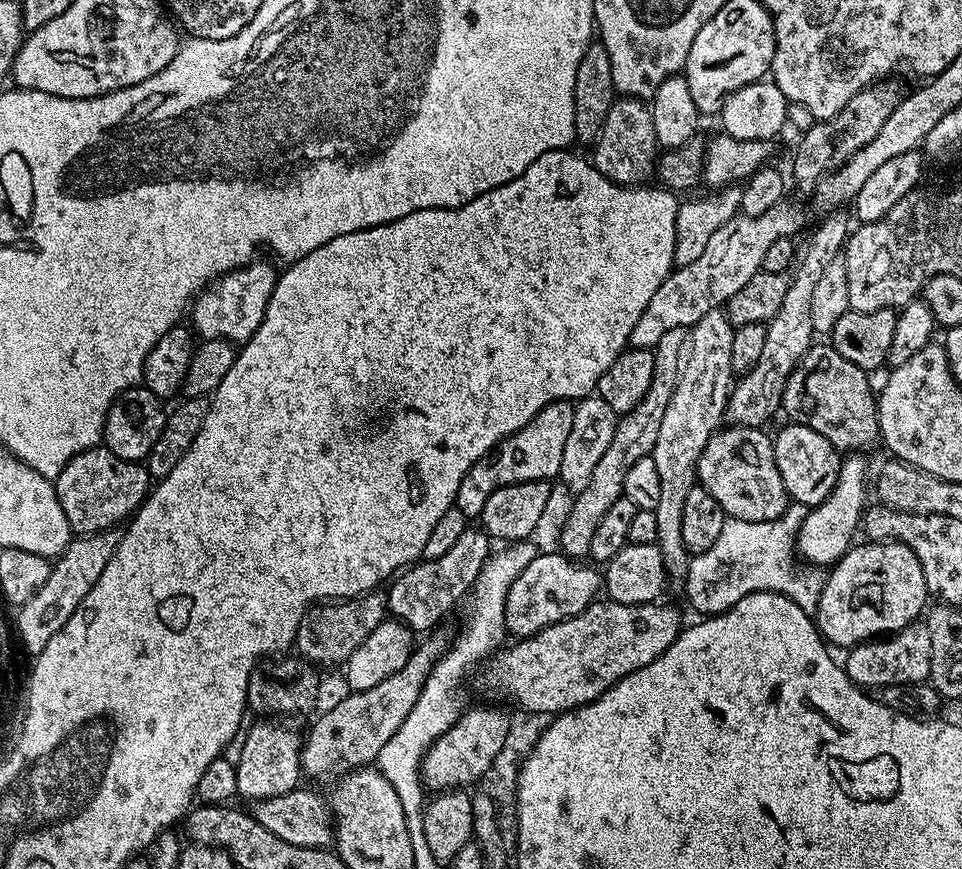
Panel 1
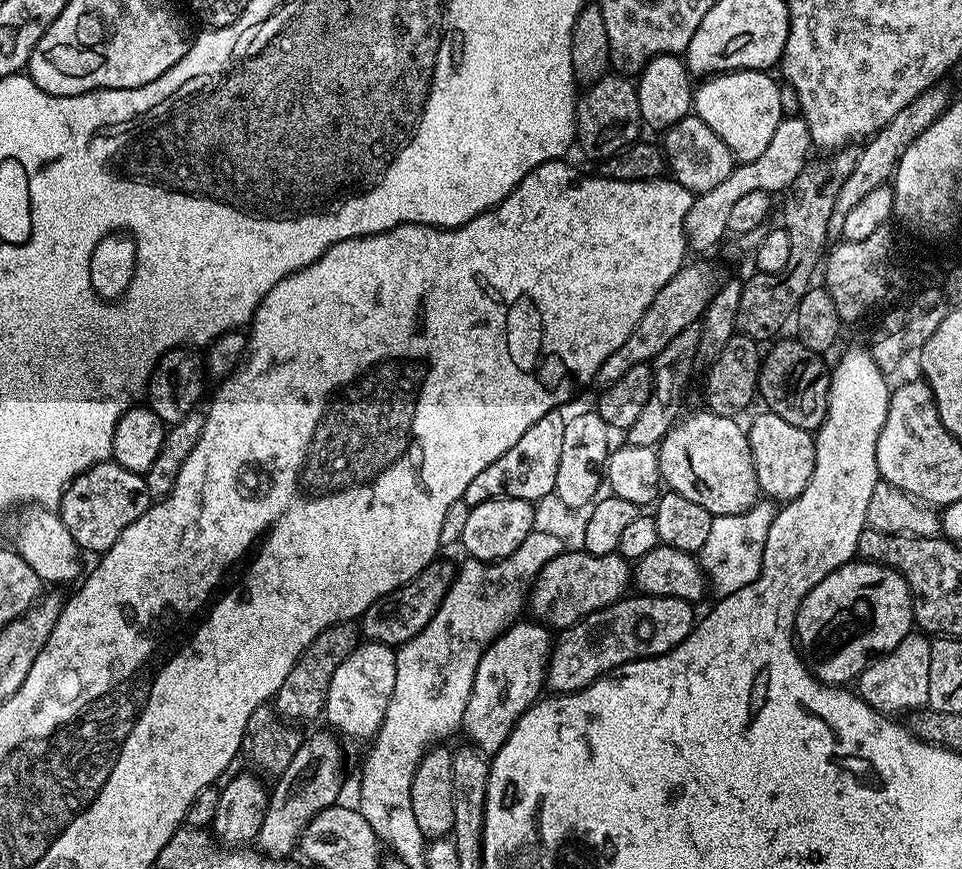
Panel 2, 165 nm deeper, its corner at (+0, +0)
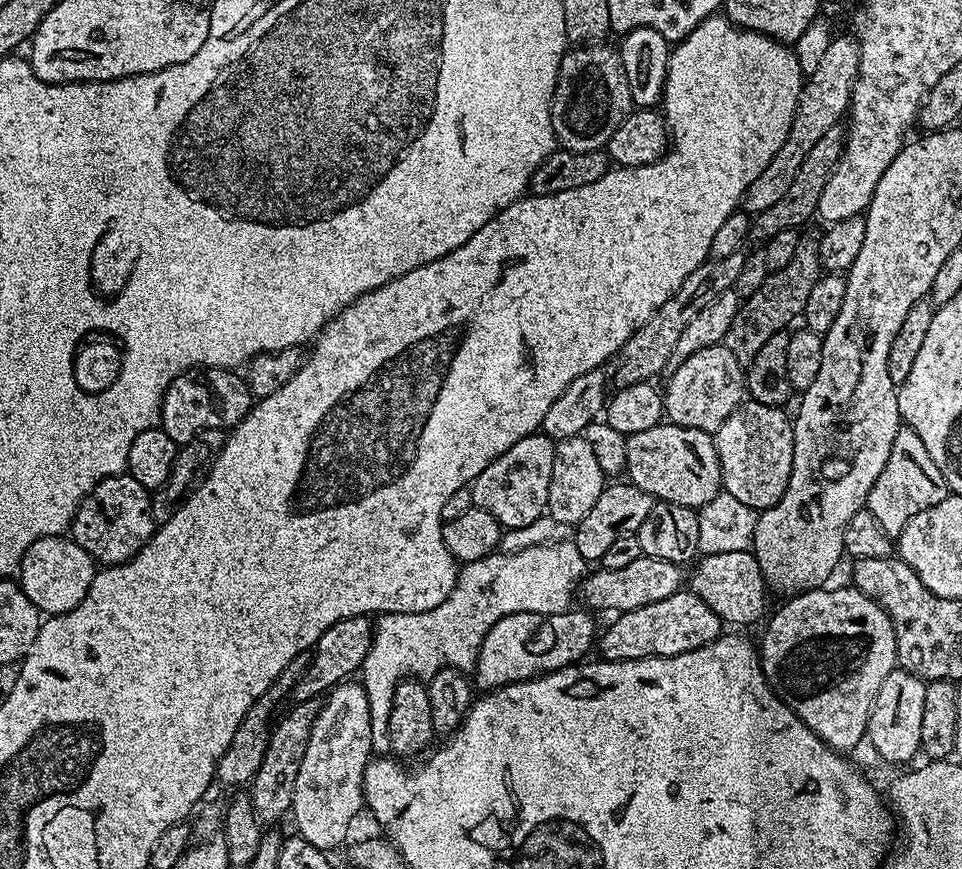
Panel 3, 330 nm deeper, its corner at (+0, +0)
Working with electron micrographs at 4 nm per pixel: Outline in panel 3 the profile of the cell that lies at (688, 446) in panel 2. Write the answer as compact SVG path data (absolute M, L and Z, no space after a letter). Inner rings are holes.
M659 422L652 429L628 436L626 476L657 501L701 509L722 491L716 441L709 433Z

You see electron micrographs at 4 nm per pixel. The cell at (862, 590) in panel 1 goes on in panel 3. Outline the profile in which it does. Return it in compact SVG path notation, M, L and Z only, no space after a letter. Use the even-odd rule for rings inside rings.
M854 586L832 587L811 588L809 592L785 599L788 601L773 614L764 632L764 641L759 641L758 651L764 677L777 696L793 708L811 732L818 734L825 744L840 750L843 744L856 744L865 739L874 694L898 661L896 631L886 610Z

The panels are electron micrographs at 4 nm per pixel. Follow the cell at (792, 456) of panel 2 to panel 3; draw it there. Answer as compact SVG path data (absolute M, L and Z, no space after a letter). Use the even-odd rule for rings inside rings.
M749 399L739 404L714 433L723 491L757 510L776 505L790 478L794 462L793 421L784 411L783 407L771 408Z

